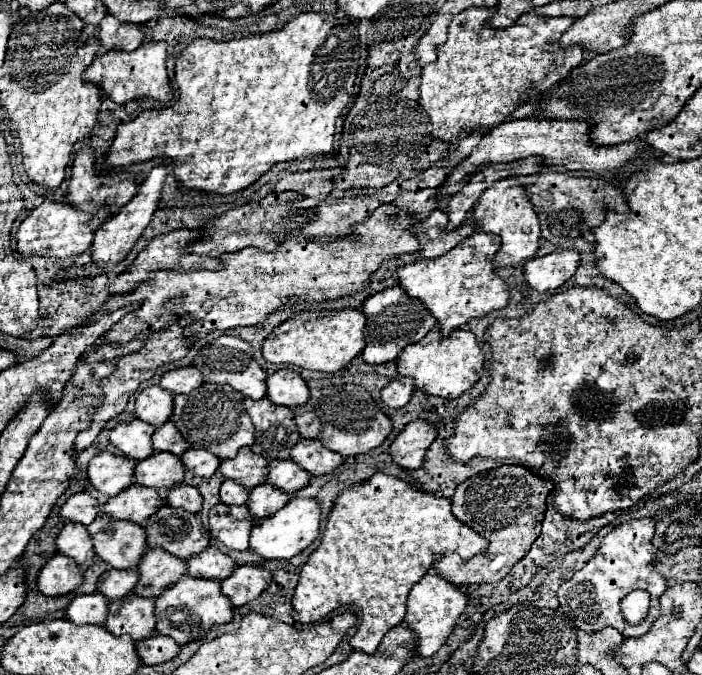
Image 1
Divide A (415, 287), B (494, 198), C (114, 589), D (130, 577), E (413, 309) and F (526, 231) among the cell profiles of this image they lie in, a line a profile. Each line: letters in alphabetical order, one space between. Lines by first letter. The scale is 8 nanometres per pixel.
A
B F
C D
E

